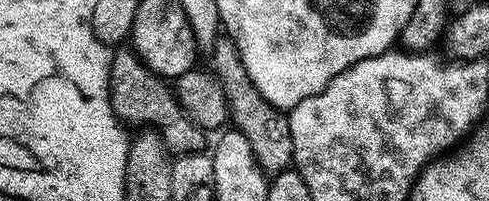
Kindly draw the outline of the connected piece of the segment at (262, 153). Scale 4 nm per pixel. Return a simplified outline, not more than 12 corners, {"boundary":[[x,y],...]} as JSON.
{"boundary":[[230,35],[209,49],[230,122],[268,173],[295,158],[290,118],[261,97]]}

